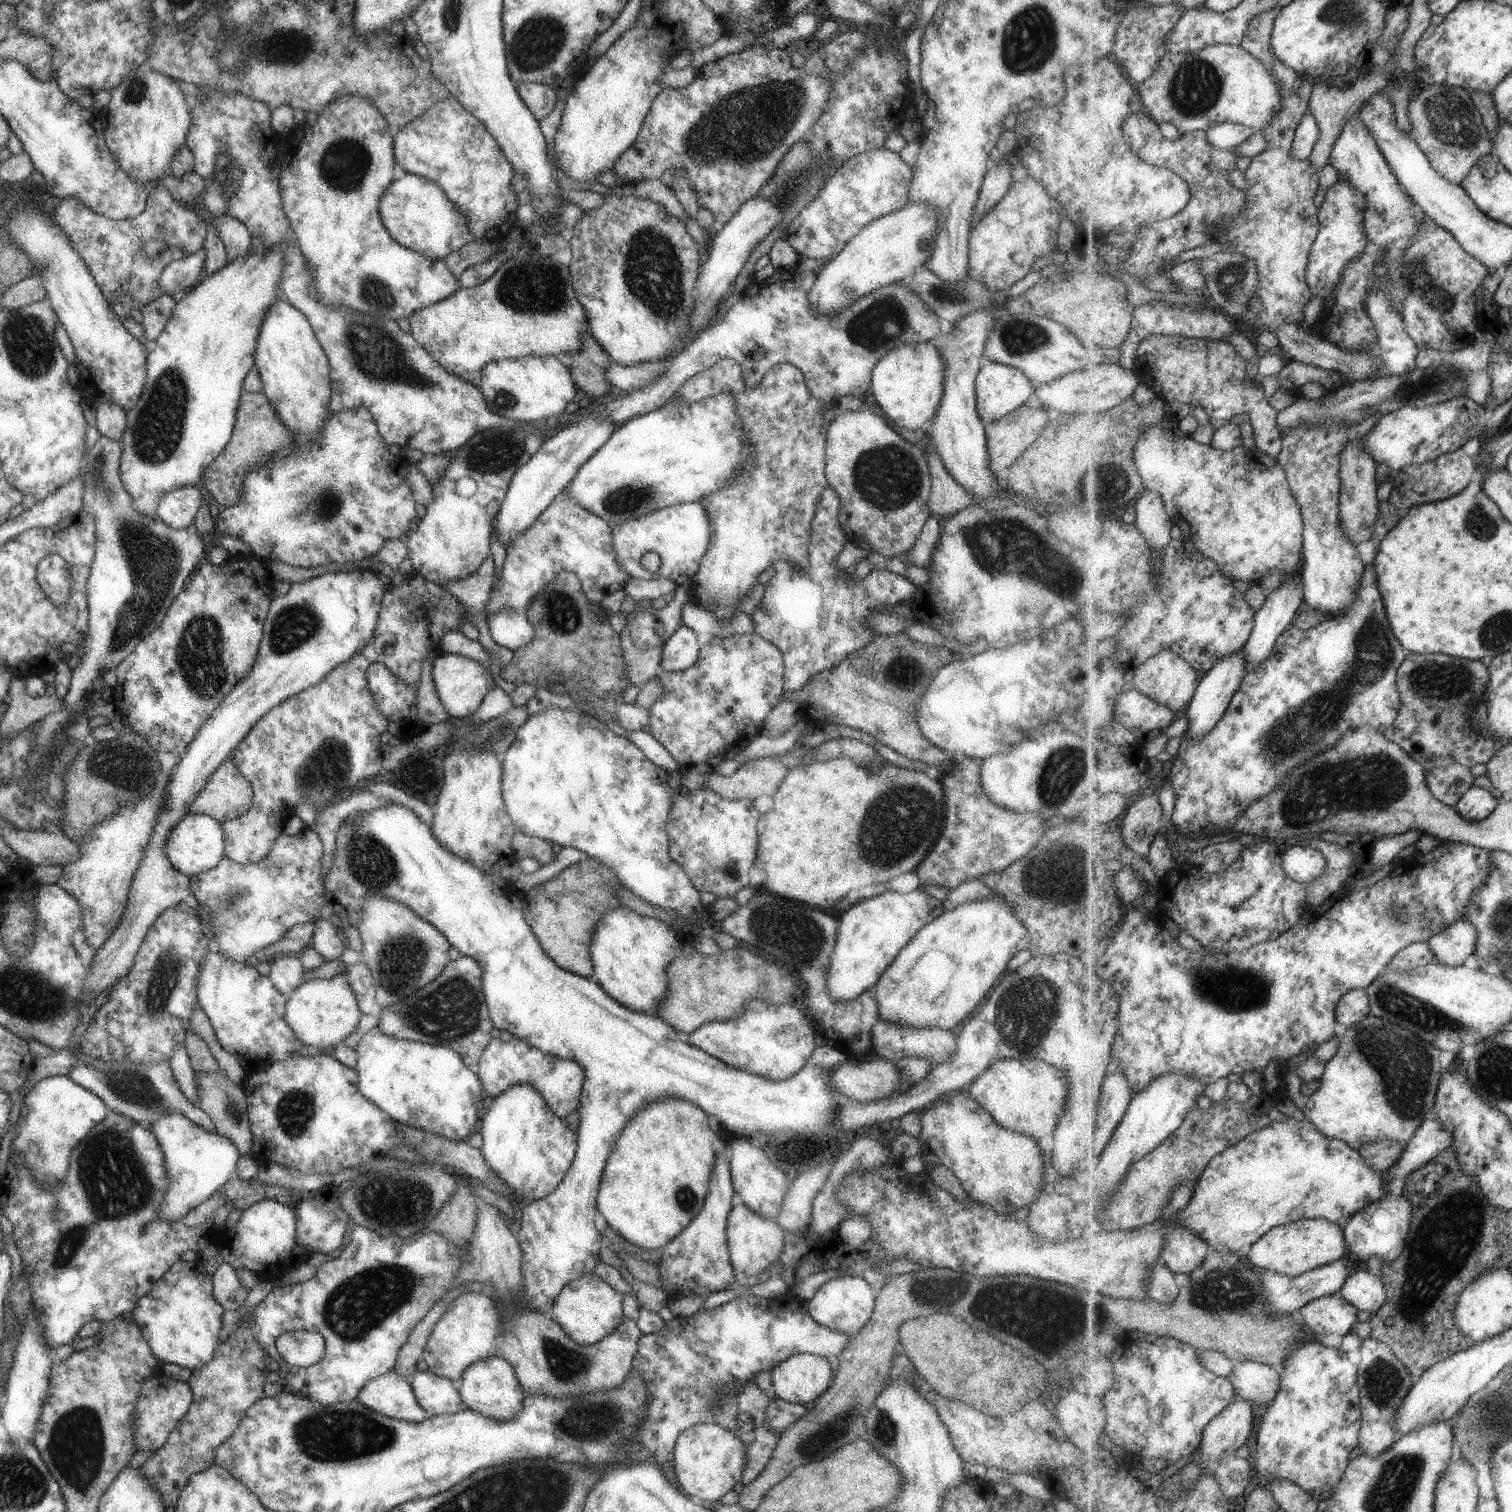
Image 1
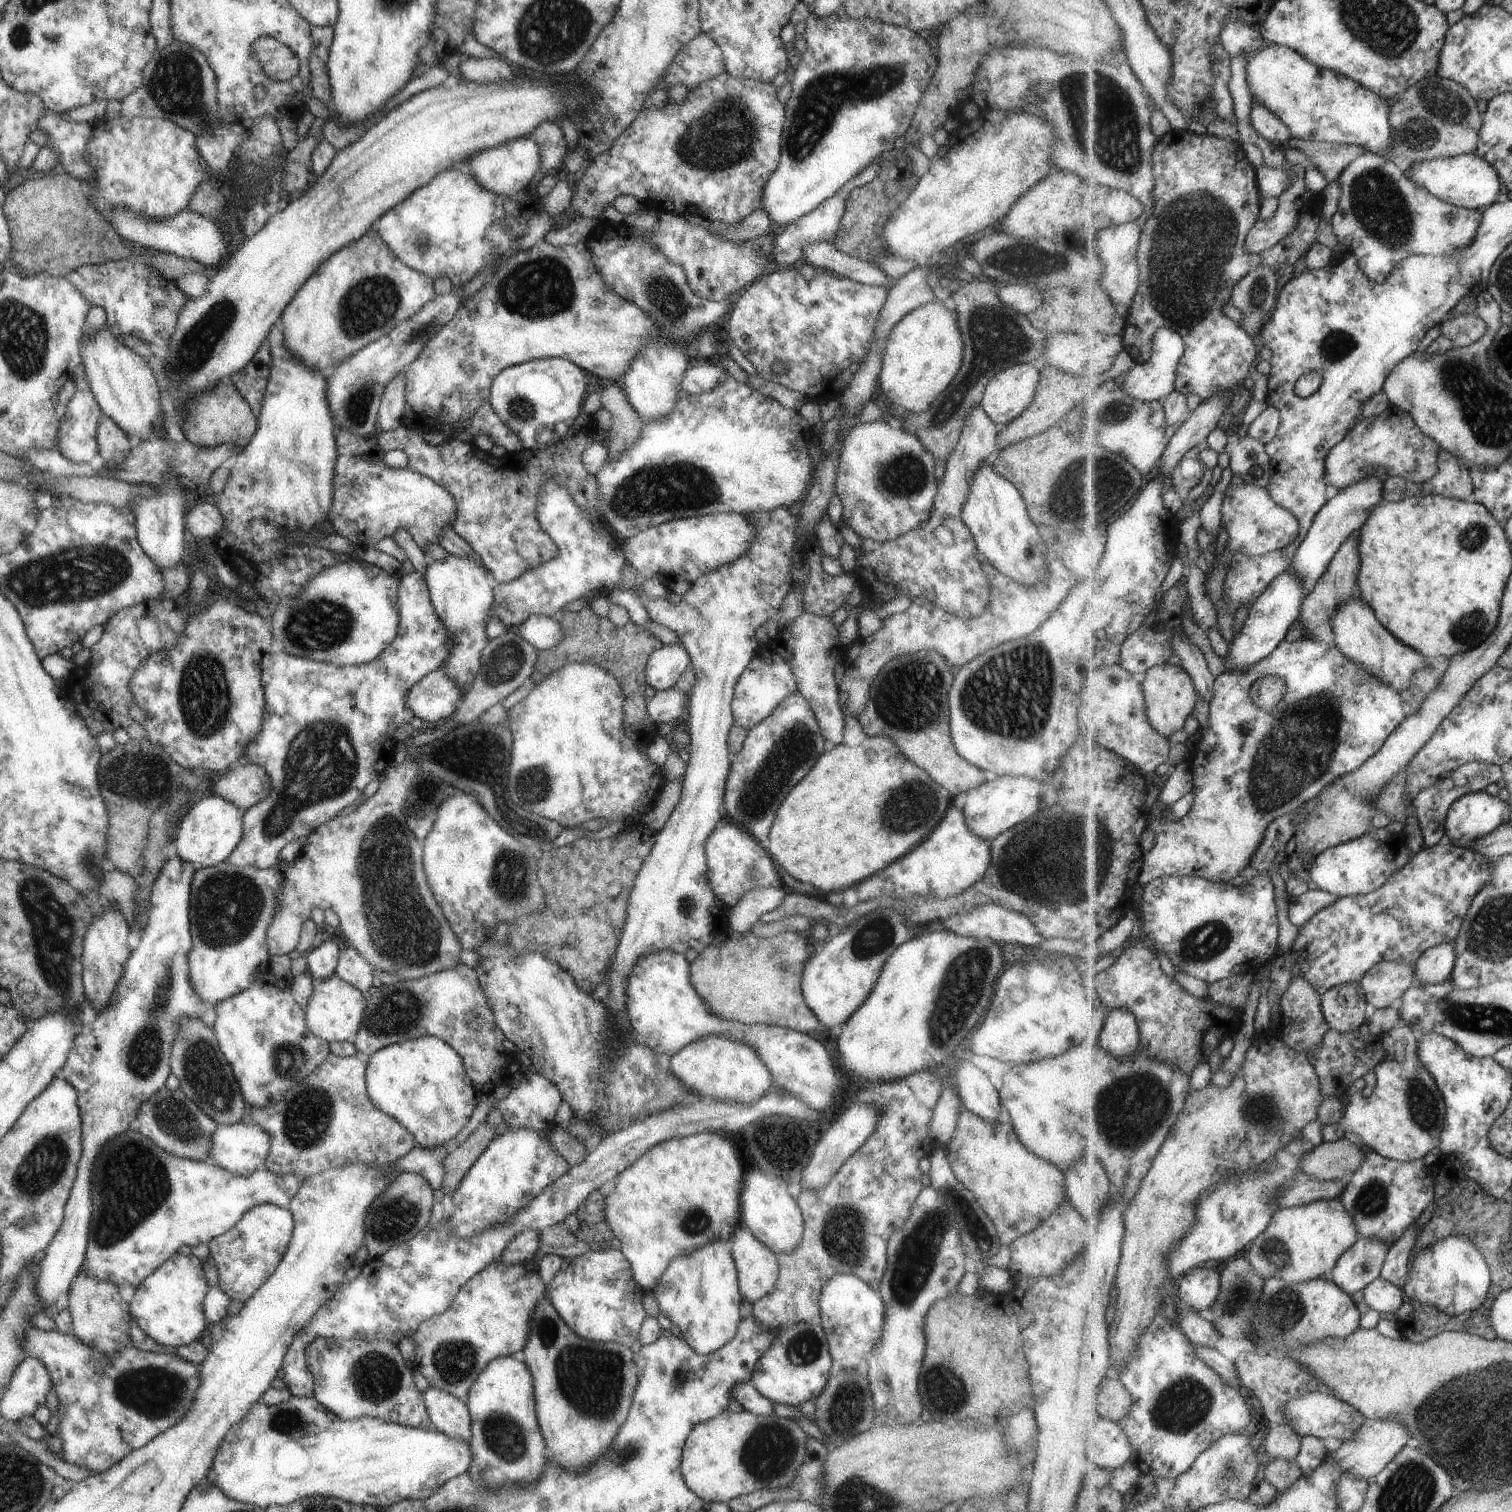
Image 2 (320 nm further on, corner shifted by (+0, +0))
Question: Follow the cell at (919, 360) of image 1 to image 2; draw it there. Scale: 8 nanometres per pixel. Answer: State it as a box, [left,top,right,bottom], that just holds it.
[877,298,963,413]

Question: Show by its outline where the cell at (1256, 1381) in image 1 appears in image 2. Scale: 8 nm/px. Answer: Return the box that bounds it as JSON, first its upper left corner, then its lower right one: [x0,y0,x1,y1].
[1284,1391,1365,1443]

